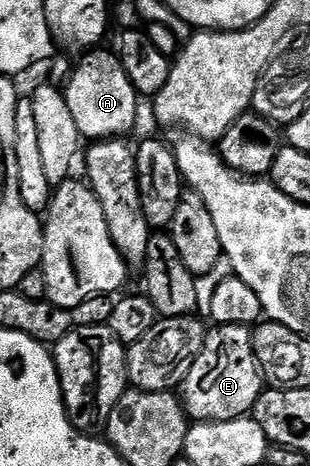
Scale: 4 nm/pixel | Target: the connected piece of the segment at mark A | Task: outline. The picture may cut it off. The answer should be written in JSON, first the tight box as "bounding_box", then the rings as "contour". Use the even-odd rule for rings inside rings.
{"bounding_box":[64,51,140,142],"contour":[[[102,51],[87,52],[83,56],[86,58],[83,59],[82,66],[71,75],[70,82],[64,85],[68,111],[72,111],[72,119],[75,120],[80,135],[83,139],[89,139],[91,142],[104,141],[107,137],[125,138],[130,135],[126,133],[132,132],[134,124],[138,121],[138,101],[140,102],[140,95],[136,91],[132,79],[126,74],[119,54],[117,52],[98,52]]]}

